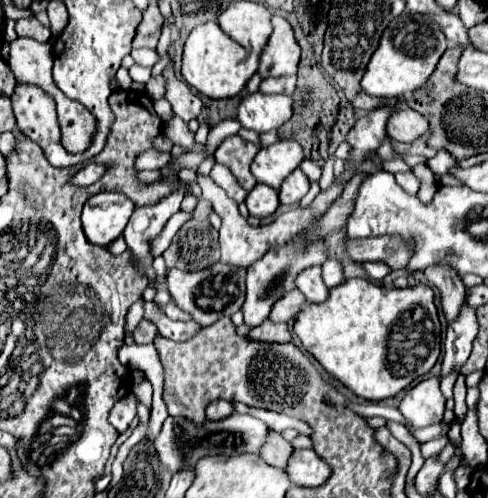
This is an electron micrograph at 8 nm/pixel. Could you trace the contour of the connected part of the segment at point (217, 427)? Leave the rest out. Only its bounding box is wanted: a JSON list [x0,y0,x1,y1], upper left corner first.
[153,413,267,475]

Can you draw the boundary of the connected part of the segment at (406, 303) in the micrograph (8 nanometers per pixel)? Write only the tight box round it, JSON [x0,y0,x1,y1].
[293,279,441,401]

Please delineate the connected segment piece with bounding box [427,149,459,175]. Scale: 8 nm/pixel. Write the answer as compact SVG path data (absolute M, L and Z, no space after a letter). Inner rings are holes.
M441 149L441 151L437 151L437 155L435 155L433 159L429 159L429 161L427 161L427 165L429 165L435 173L443 175L443 173L449 173L449 169L459 167L459 161L457 161L457 159L453 159L453 155L449 155L449 151Z

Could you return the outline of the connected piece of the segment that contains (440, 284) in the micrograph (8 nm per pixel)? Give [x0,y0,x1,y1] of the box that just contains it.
[425,265,465,323]

